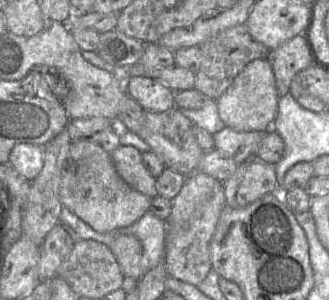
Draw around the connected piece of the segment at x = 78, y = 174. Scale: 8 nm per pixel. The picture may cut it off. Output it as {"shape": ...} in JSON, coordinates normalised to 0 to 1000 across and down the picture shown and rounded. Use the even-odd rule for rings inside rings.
{"shape":[[[228,467],[216,477],[185,573],[179,663],[280,763],[301,777],[386,757],[456,703],[462,663],[398,627],[356,577],[337,513],[301,480],[267,467]]]}

